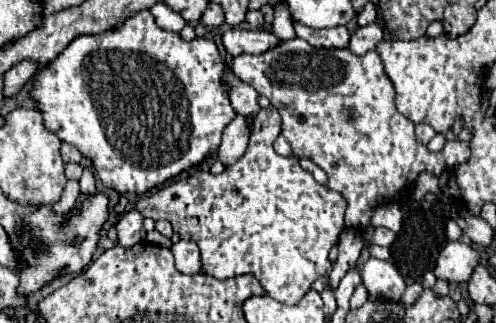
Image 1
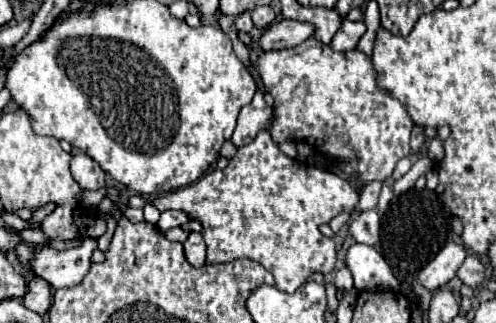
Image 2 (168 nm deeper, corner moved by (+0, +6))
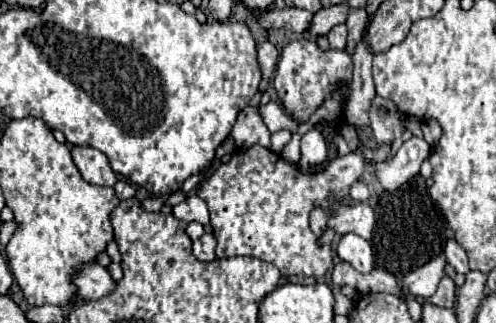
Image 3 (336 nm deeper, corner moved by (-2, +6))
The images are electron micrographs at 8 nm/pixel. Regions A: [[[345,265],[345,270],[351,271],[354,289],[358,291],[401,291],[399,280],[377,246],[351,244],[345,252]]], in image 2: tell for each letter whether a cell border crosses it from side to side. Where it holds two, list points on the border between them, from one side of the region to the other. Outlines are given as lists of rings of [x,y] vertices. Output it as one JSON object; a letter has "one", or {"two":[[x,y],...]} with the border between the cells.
{"A":"one"}

